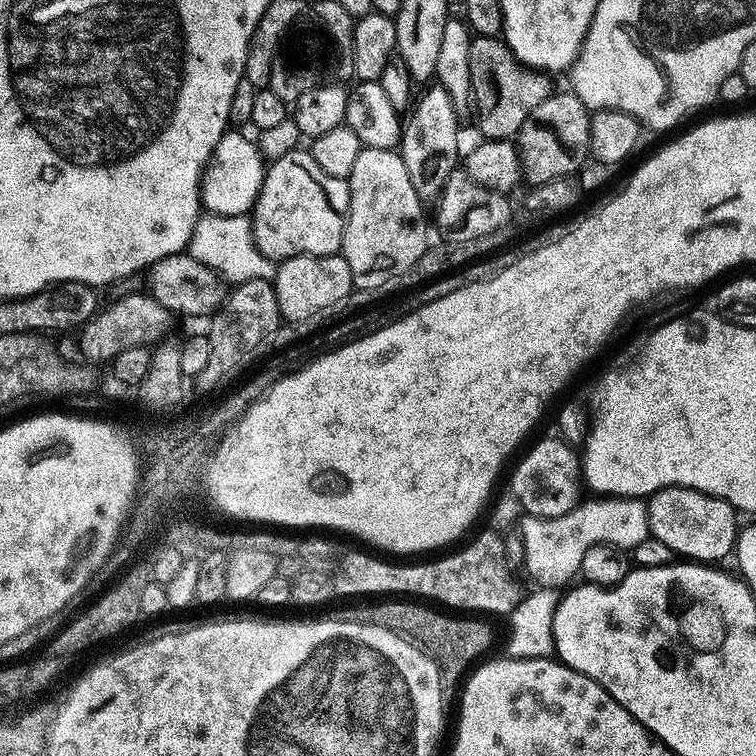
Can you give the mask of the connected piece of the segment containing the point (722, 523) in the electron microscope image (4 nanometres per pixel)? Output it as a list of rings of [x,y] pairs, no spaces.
[[[663,488],[647,497],[646,503],[650,535],[658,538],[658,542],[666,542],[677,557],[692,562],[720,562],[716,560],[733,555],[738,535],[738,512],[722,498],[693,488]]]

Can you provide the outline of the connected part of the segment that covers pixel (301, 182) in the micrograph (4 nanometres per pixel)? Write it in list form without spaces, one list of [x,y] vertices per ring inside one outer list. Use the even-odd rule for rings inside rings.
[[[311,151],[304,152],[284,152],[276,161],[267,165],[264,173],[264,184],[260,187],[260,193],[256,199],[250,213],[252,221],[252,233],[254,240],[258,246],[258,250],[262,250],[262,254],[266,254],[266,258],[275,260],[288,260],[291,256],[334,256],[341,251],[344,242],[344,222],[348,219],[348,182],[347,180],[339,180],[330,174],[326,174],[326,170],[322,170],[322,166],[318,166],[318,162],[314,162]]]

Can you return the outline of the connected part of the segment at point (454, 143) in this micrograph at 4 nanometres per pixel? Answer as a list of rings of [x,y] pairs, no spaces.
[[[439,84],[429,85],[428,88],[428,93],[416,108],[416,116],[407,118],[403,125],[398,145],[402,162],[410,174],[410,182],[414,182],[414,190],[422,198],[435,197],[443,188],[446,178],[457,167],[456,151],[460,148],[460,136],[456,133],[460,124],[456,121],[458,109],[455,102]]]

